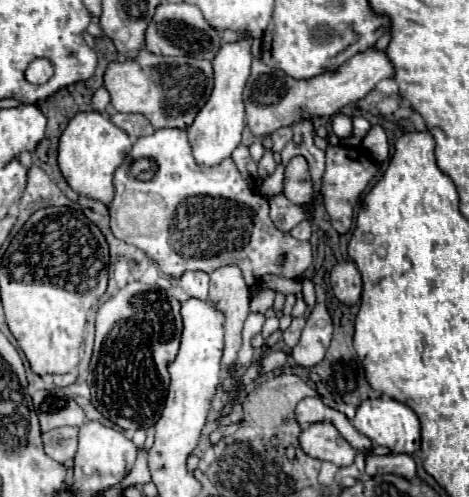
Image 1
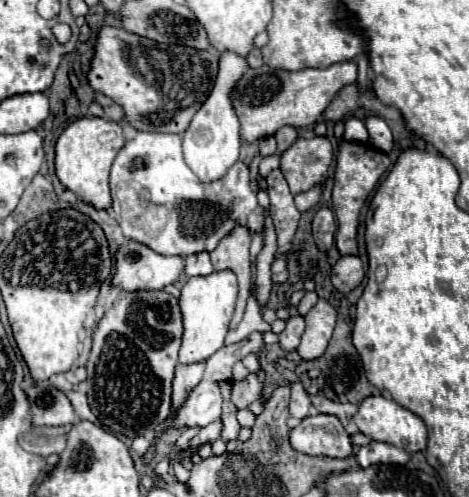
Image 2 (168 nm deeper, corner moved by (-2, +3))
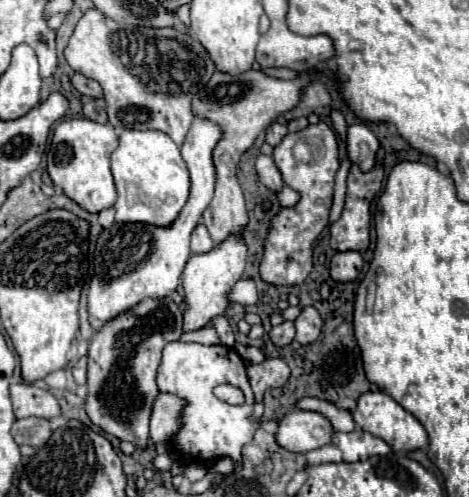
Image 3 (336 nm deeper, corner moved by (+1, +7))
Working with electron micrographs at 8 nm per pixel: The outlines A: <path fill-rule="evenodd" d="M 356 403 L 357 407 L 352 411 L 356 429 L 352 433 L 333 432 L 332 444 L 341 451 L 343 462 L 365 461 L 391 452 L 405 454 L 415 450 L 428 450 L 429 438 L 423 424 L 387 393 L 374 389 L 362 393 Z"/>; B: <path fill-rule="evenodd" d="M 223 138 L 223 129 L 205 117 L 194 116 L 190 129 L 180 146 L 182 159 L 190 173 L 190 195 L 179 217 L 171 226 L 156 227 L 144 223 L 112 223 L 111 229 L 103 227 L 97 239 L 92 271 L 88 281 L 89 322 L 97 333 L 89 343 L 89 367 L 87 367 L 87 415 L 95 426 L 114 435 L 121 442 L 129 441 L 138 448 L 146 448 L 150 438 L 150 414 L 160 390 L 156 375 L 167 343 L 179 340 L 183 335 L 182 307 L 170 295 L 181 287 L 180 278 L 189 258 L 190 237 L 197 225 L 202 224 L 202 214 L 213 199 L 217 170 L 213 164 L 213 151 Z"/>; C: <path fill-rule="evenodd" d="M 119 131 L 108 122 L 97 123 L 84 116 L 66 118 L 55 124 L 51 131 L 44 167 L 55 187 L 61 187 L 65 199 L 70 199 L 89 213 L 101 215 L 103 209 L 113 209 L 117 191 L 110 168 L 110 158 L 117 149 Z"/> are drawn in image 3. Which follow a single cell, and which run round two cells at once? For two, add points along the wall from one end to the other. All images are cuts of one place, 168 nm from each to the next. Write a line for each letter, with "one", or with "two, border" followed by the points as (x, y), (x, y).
A: two, border (356, 426), (358, 425), (379, 436), (392, 451)
B: two, border (169, 296), (147, 296), (131, 308), (107, 320), (98, 330)
C: one

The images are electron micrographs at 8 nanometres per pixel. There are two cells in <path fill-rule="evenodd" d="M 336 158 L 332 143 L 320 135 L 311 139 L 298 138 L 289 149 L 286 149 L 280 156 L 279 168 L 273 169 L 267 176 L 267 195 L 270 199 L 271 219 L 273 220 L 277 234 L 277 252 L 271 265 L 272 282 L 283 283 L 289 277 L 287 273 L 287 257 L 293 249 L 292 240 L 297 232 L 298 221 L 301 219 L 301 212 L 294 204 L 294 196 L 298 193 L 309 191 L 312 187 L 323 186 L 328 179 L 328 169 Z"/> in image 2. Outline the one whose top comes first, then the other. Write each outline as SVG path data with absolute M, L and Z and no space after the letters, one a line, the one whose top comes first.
M320 135L311 139L298 138L280 156L279 169L293 195L323 186L328 169L336 158L332 143Z
M279 168L273 169L267 176L267 195L270 199L271 219L277 234L277 252L271 265L272 282L283 283L289 277L287 257L293 249L292 240L297 232L301 212L294 204L294 196L288 182Z

